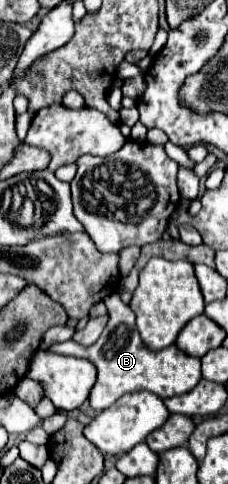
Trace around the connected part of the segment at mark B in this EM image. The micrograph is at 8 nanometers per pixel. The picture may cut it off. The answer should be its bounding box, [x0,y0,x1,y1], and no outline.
[80,292,202,410]

